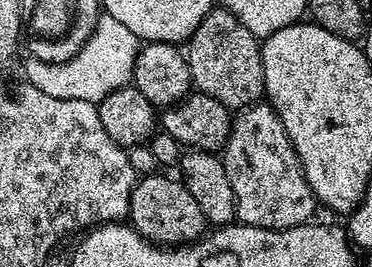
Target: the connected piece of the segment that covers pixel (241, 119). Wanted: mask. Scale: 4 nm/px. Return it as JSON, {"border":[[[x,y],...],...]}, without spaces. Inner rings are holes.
{"border":[[[259,101],[253,107],[243,107],[233,116],[230,136],[220,158],[224,169],[228,169],[228,181],[232,181],[239,224],[283,231],[315,218],[314,194],[304,177],[296,149],[288,141],[288,133],[284,133],[284,125],[269,102]]]}

